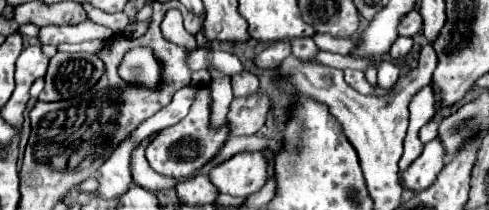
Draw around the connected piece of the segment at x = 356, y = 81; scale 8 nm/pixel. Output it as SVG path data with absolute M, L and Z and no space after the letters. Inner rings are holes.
M344 70L344 78L352 88L357 88L357 91L362 92L362 94L378 94L378 96L386 94L386 90L382 90L382 88L372 88L368 84L366 76L362 72L358 72L358 70Z

